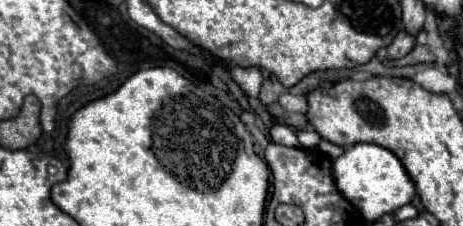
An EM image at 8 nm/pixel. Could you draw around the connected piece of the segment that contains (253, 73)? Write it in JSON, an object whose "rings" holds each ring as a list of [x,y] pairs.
{"rings":[[[232,66],[230,70],[232,78],[242,86],[242,90],[248,96],[258,98],[260,94],[260,84],[262,84],[262,72],[258,68],[240,68],[240,66]]]}

